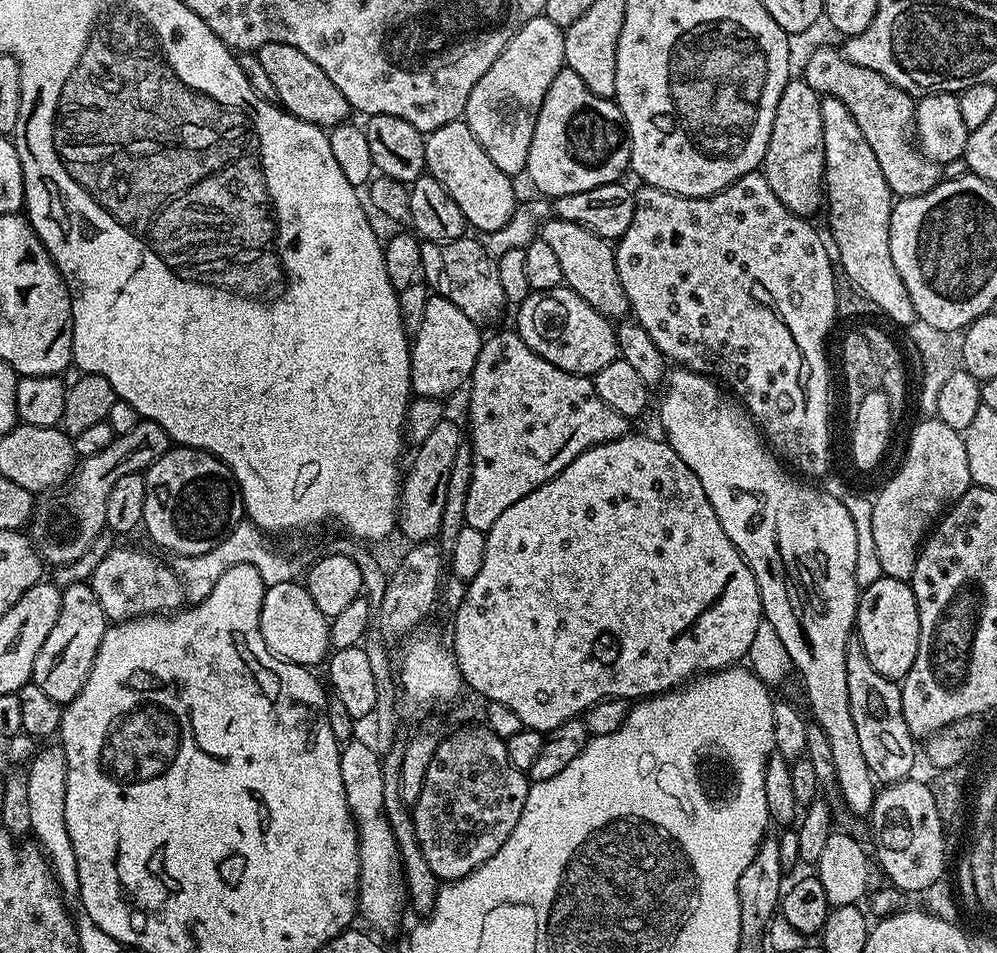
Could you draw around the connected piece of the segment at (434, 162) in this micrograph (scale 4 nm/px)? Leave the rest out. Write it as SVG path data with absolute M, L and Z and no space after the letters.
M463 119L427 133L424 163L427 175L446 186L446 194L458 202L458 210L462 210L465 221L471 227L473 224L477 233L501 230L510 222L518 203L513 177L502 174L502 170L490 162L486 150L478 146L478 138L470 134L470 126Z

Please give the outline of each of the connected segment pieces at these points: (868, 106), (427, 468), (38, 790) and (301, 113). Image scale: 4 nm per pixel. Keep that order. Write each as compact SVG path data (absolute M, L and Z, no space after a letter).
M839 47L814 49L804 64L802 79L816 92L831 94L846 102L846 110L854 114L854 122L858 122L862 134L866 134L866 142L870 142L870 150L874 150L874 158L878 158L878 166L882 166L882 178L886 178L886 186L890 186L893 197L921 196L940 183L941 165L920 150L916 138L916 100L910 93L903 92L901 88L882 78L882 74L866 70L866 66L854 66L854 62L846 59Z
M446 418L430 430L430 434L415 449L416 457L412 465L407 465L406 475L400 489L399 527L404 528L404 536L408 542L428 542L437 535L442 525L442 510L445 509L446 488L450 481L450 472L453 469L454 456L462 441L460 428Z
M52 742L49 748L41 747L30 761L30 767L27 769L26 782L27 799L30 801L30 813L32 827L31 835L41 852L48 857L48 864L52 867L52 872L56 876L56 883L60 885L65 893L79 893L78 886L78 858L74 858L74 846L70 842L70 834L66 830L66 754L59 743Z
M270 42L258 49L258 55L263 68L266 69L266 75L270 77L270 86L278 90L278 103L285 112L325 130L345 123L349 119L350 109L342 90L338 90L338 86L334 86L334 82L326 78L326 70L322 70L318 62L310 62L310 58L302 54L302 50Z

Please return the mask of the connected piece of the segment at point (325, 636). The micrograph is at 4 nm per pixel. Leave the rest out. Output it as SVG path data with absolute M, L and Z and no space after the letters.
M295 580L265 587L260 611L260 629L266 646L280 660L305 666L323 665L330 652L329 617L314 606L307 587Z

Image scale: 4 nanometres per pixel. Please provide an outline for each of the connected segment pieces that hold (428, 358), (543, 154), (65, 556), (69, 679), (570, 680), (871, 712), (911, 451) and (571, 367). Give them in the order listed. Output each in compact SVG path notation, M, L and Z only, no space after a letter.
M429 295L422 326L415 332L410 344L413 393L416 396L445 398L460 387L463 389L472 379L474 362L478 362L482 343L480 332L481 329L447 298Z
M565 66L550 82L550 90L546 90L546 98L542 98L542 110L538 110L538 122L534 126L534 139L530 142L530 158L526 176L532 179L536 192L544 198L555 198L566 194L578 194L582 190L594 190L594 186L615 184L621 179L623 172L629 171L630 146L628 145L628 129L624 126L624 115L615 99L607 100L594 90L589 90L586 82Z
M141 419L130 434L116 436L102 450L102 454L85 456L74 469L76 488L61 487L45 495L32 511L31 521L26 529L41 561L48 564L72 564L80 560L92 548L92 543L106 528L106 498L114 490L114 482L126 474L143 473L162 454L166 454L170 441L166 430L158 422Z
M91 583L72 584L68 589L65 587L60 597L62 606L58 612L58 622L54 622L54 630L50 630L46 642L42 642L42 650L38 650L38 658L34 658L31 683L63 706L70 703L82 690L94 666L94 658L98 654L104 631L110 624Z
M629 434L617 440L608 440L604 444L595 444L593 448L587 448L585 452L578 454L578 458L574 458L574 462L570 462L570 466L566 466L566 470L562 470L552 480L547 480L542 486L538 486L538 490L526 494L526 498L514 502L514 506L510 506L510 510L505 510L498 517L498 522L494 522L494 526L488 528L486 558L482 558L482 570L478 570L478 574L473 580L467 581L465 588L468 589L464 592L464 601L457 606L456 617L452 620L452 640L450 636L450 647L453 654L456 655L456 665L460 670L461 681L467 687L469 684L478 695L484 696L485 701L502 702L502 706L514 710L514 714L518 714L518 718L522 718L525 728L533 728L536 732L545 734L553 732L555 728L562 726L567 720L577 719L599 700L609 700L617 696L619 700L635 702L641 698L657 696L659 692L670 692L673 688L678 688L681 684L686 684L701 674L722 672L725 668L739 665L747 657L750 642L754 642L754 634L758 631L762 619L760 591L756 585L754 574L748 568L748 563L741 558L734 542L730 542L730 538L726 538L726 530L722 530L722 522L718 522L718 514L714 514L714 506L710 506L710 498L706 498L706 490L702 490L702 482L698 482L694 470L690 470L690 466L686 466L686 462L682 462L682 458L678 458L676 451L663 439L657 438L655 440L652 436L635 436L635 434Z
M855 634L846 650L846 690L850 694L850 718L854 718L854 730L858 730L858 742L862 745L866 766L870 766L873 777L885 785L909 779L918 744L902 714L900 684L887 680L874 670L874 666L870 666L870 658L866 658L862 642Z
M924 418L920 422L908 440L908 449L904 452L904 461L901 462L900 469L889 478L888 485L872 500L874 543L878 549L878 558L882 561L884 575L907 581L911 581L914 566L918 562L921 547L930 529L949 506L955 504L962 494L966 494L968 488L973 487L970 466L966 463L963 435L946 426L946 422L935 418Z
M567 286L551 288L545 292L529 292L527 298L515 309L516 324L515 331L520 333L521 338L546 362L558 366L567 372L573 372L576 376L595 377L602 366L609 364L611 360L617 359L618 349L616 347L616 330L613 321L609 317L598 314L594 306L590 306L578 294L574 294Z

